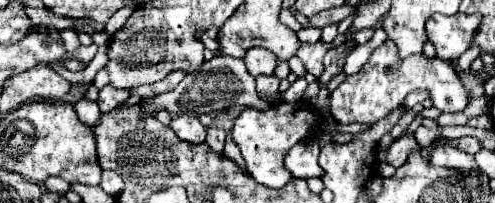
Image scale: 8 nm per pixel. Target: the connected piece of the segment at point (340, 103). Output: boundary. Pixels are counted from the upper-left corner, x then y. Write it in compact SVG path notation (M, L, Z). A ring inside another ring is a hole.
M386 40L382 46L378 46L369 59L366 67L363 67L366 76L346 76L344 84L340 84L332 92L330 110L334 120L340 124L376 124L378 120L386 118L392 110L400 108L404 104L404 98L418 88L432 92L432 102L440 112L462 112L470 102L470 92L464 88L456 66L446 64L446 60L438 60L436 56L408 56L406 60L398 60L398 48L394 48L392 40Z

